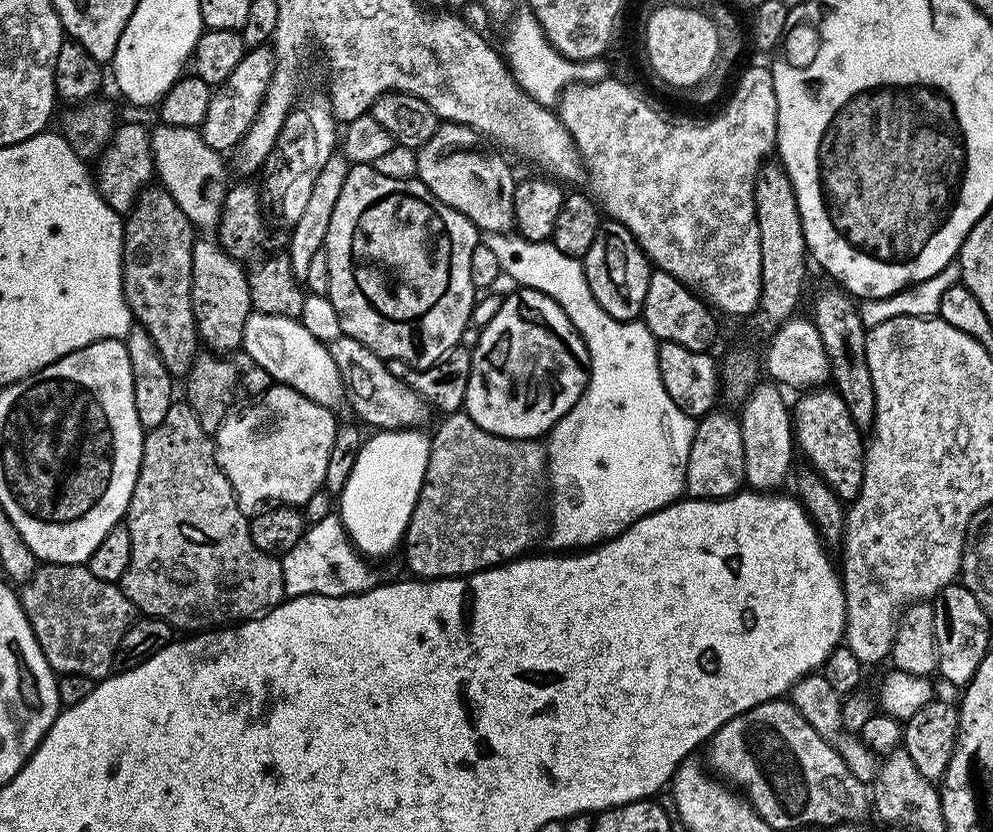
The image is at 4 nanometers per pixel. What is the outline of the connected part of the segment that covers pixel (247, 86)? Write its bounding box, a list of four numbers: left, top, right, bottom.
[202,47,276,154]

